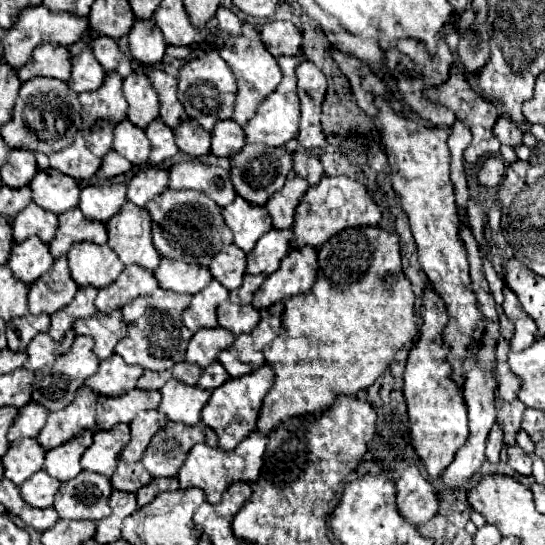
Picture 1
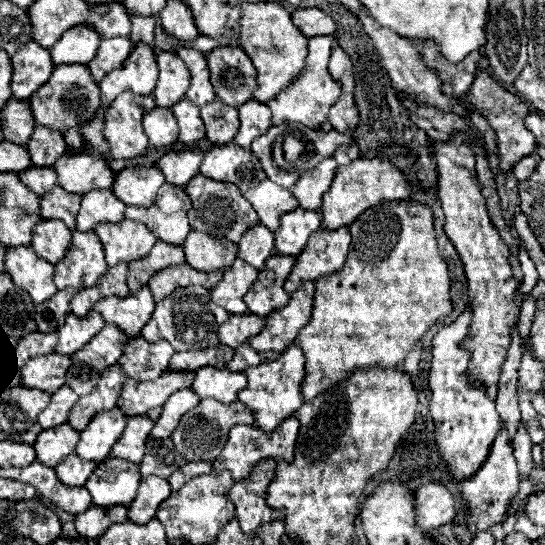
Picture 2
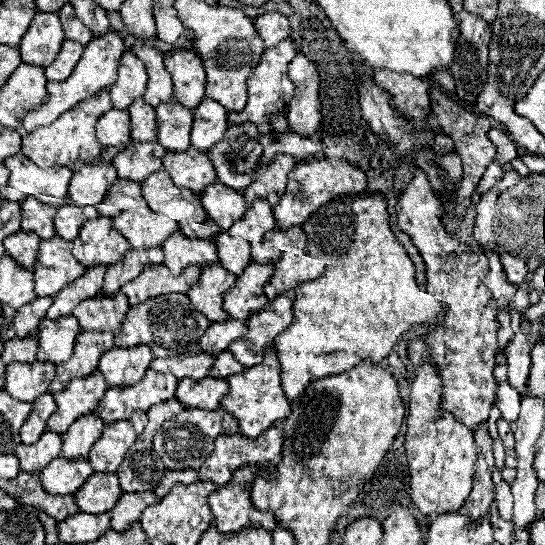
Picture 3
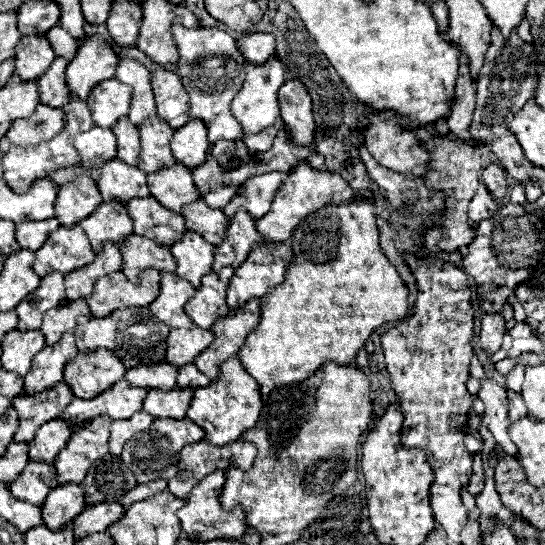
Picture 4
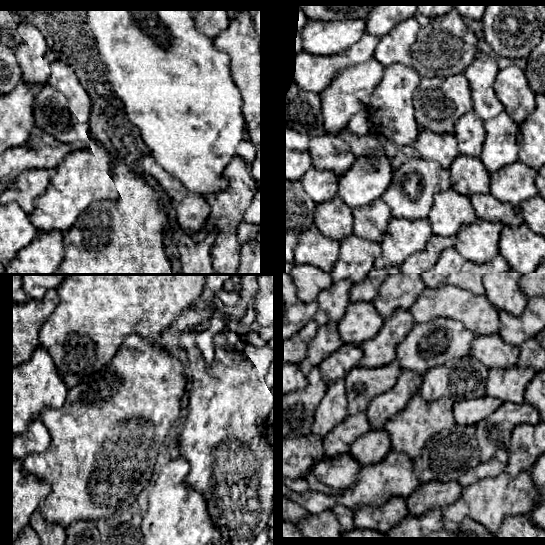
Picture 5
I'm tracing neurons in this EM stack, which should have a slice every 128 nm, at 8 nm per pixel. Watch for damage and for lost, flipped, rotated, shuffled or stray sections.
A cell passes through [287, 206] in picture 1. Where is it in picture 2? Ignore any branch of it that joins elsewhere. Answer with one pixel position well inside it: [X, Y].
[309, 192]

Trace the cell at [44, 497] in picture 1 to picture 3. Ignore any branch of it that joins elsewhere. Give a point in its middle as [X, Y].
[61, 477]

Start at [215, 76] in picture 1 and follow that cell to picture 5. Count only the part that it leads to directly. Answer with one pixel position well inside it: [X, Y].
[512, 88]

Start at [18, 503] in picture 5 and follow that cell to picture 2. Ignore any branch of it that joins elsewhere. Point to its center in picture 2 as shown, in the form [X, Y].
[249, 497]

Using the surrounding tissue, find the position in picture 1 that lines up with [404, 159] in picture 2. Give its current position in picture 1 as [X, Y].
[373, 170]

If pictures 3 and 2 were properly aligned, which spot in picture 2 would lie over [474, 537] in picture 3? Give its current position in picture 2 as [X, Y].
[494, 522]

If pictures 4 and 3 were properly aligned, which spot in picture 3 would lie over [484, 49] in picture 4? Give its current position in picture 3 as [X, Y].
[499, 27]

